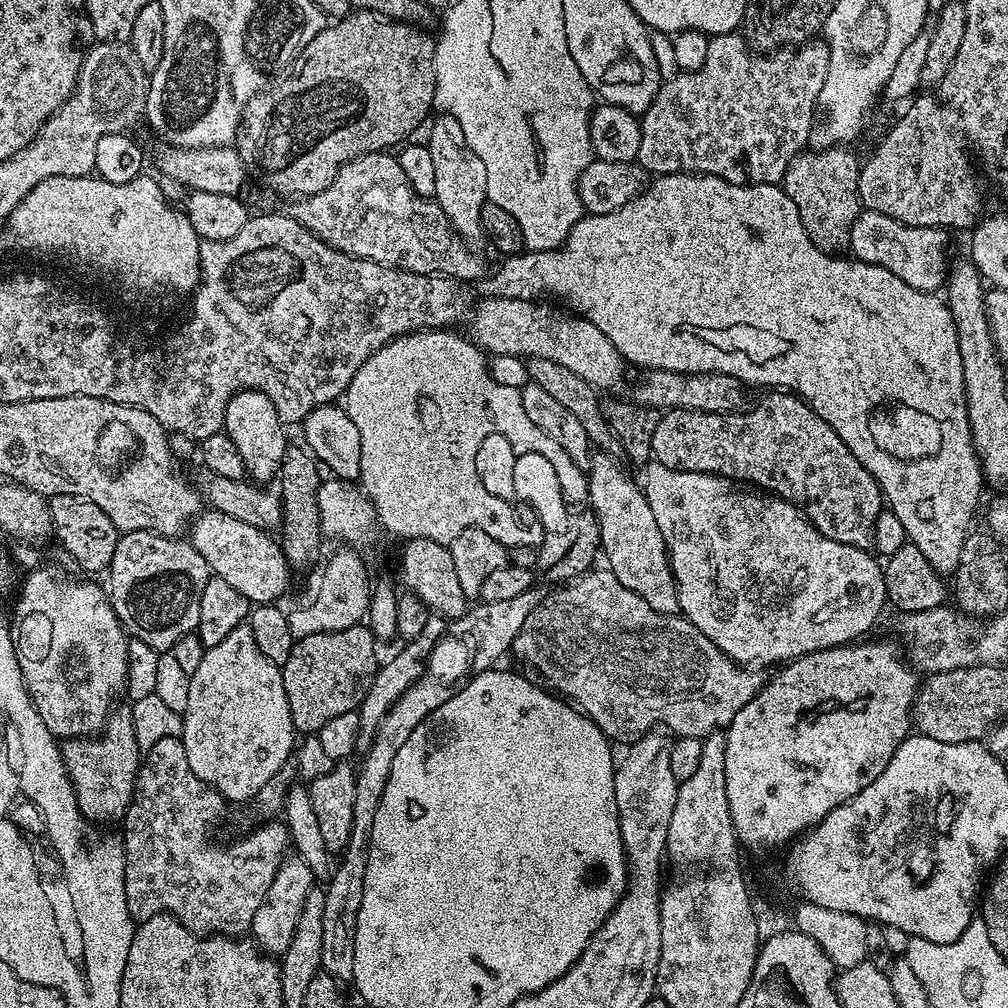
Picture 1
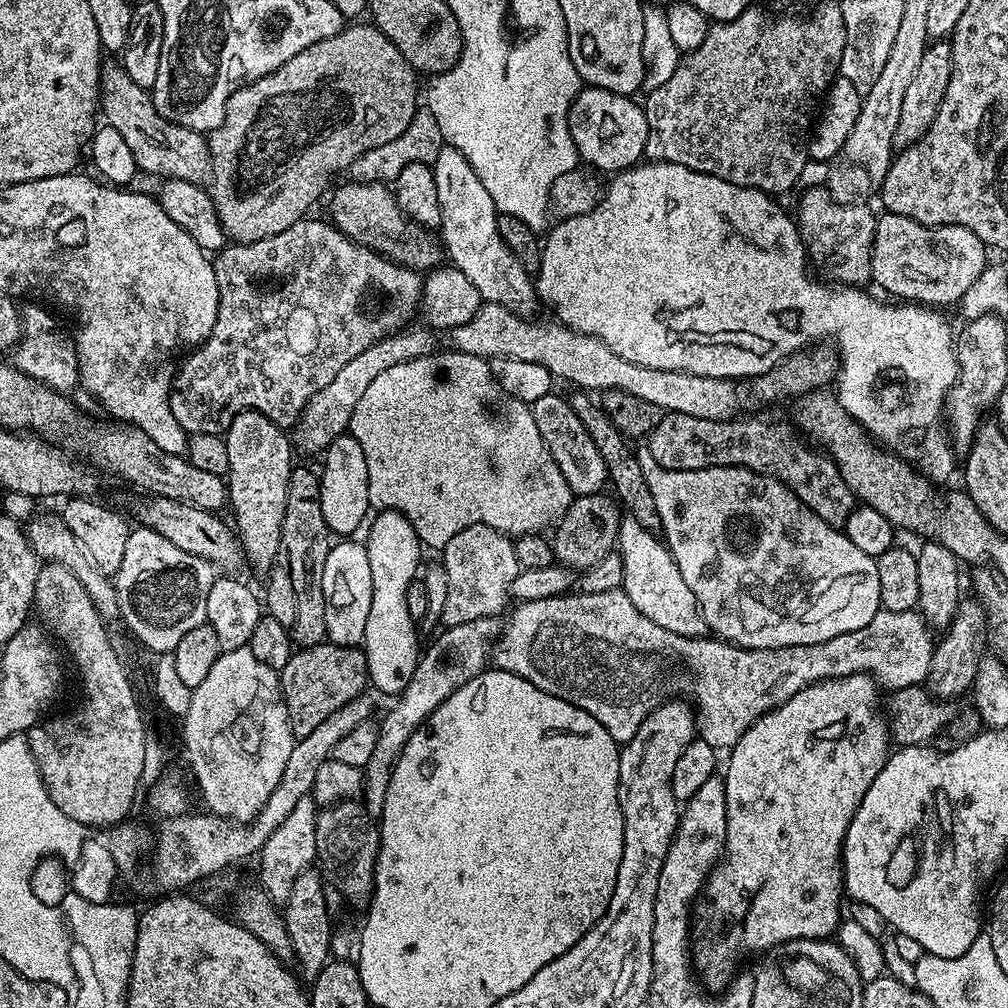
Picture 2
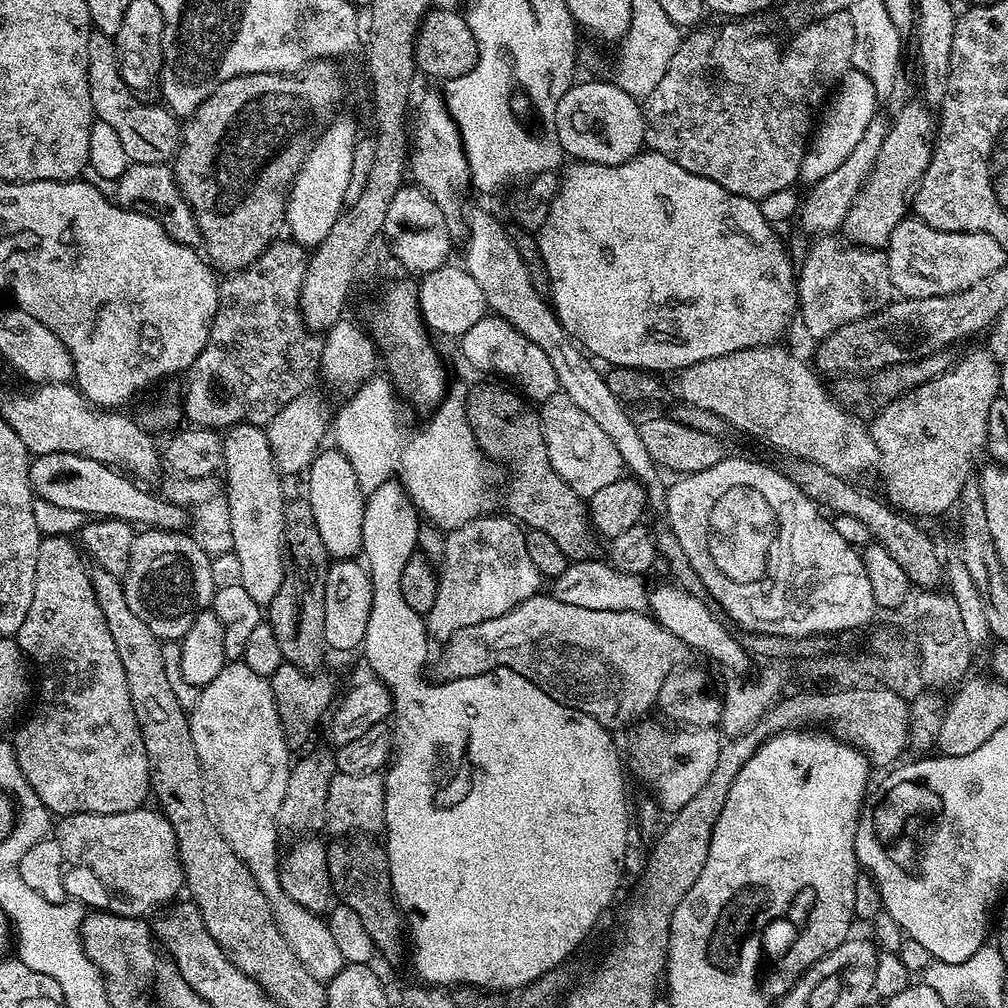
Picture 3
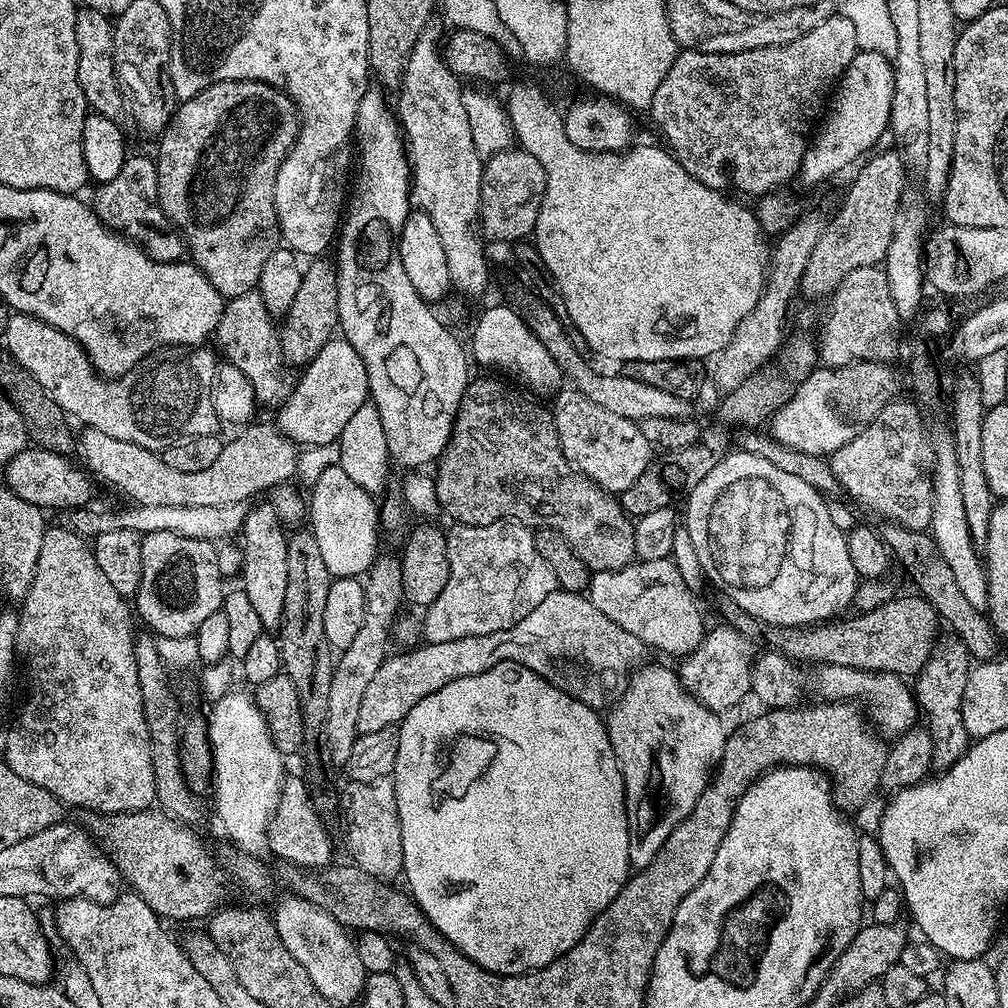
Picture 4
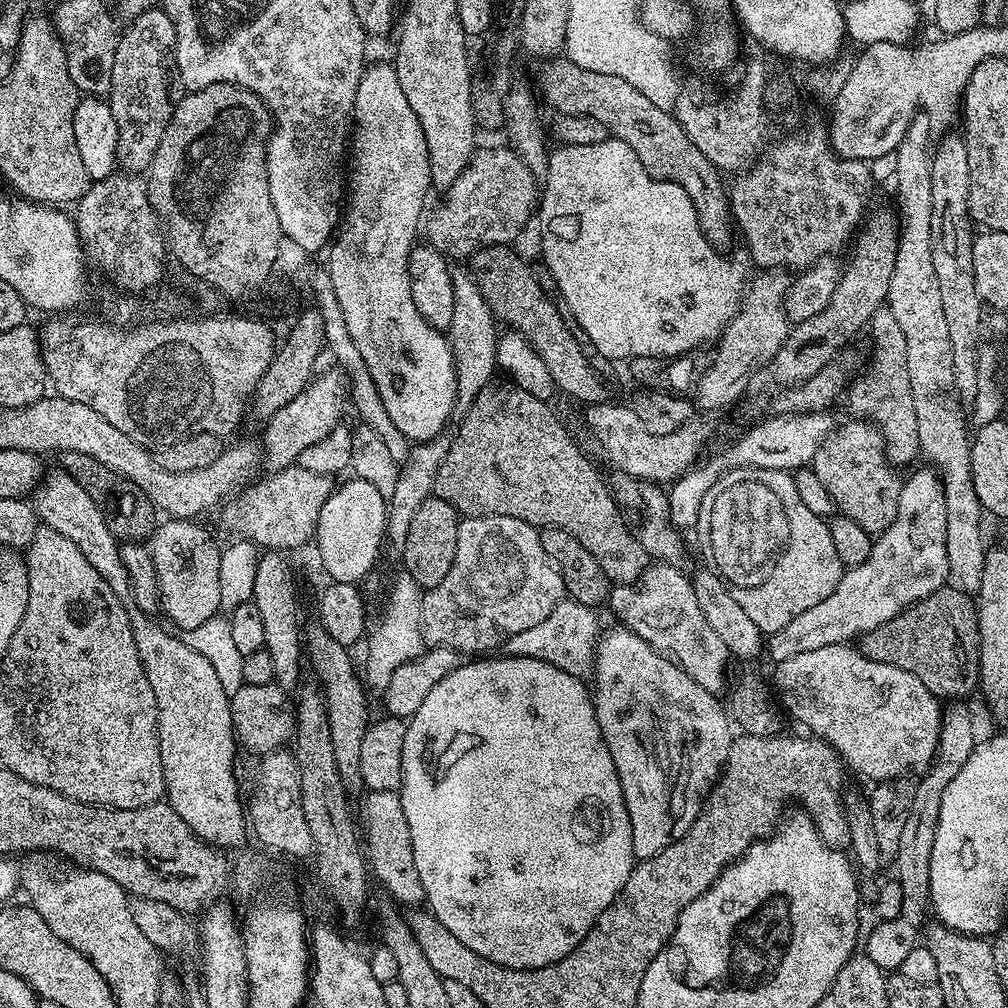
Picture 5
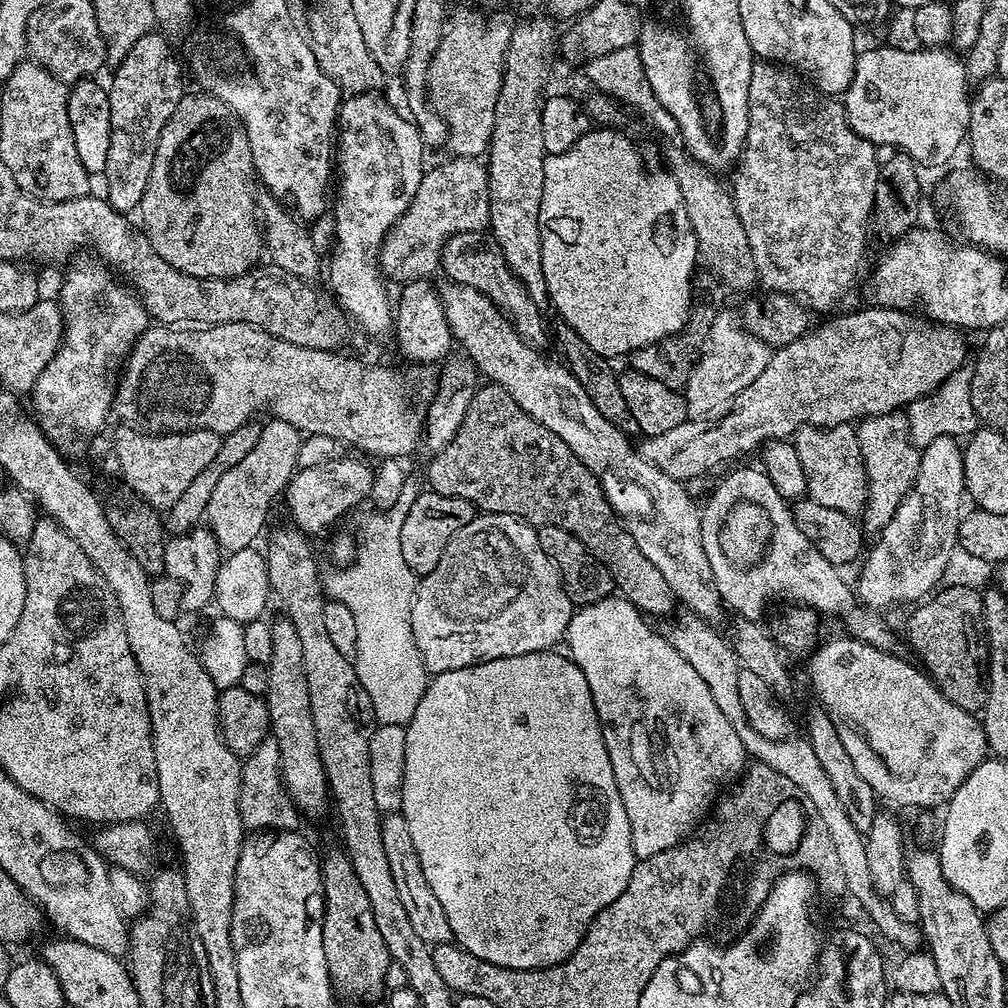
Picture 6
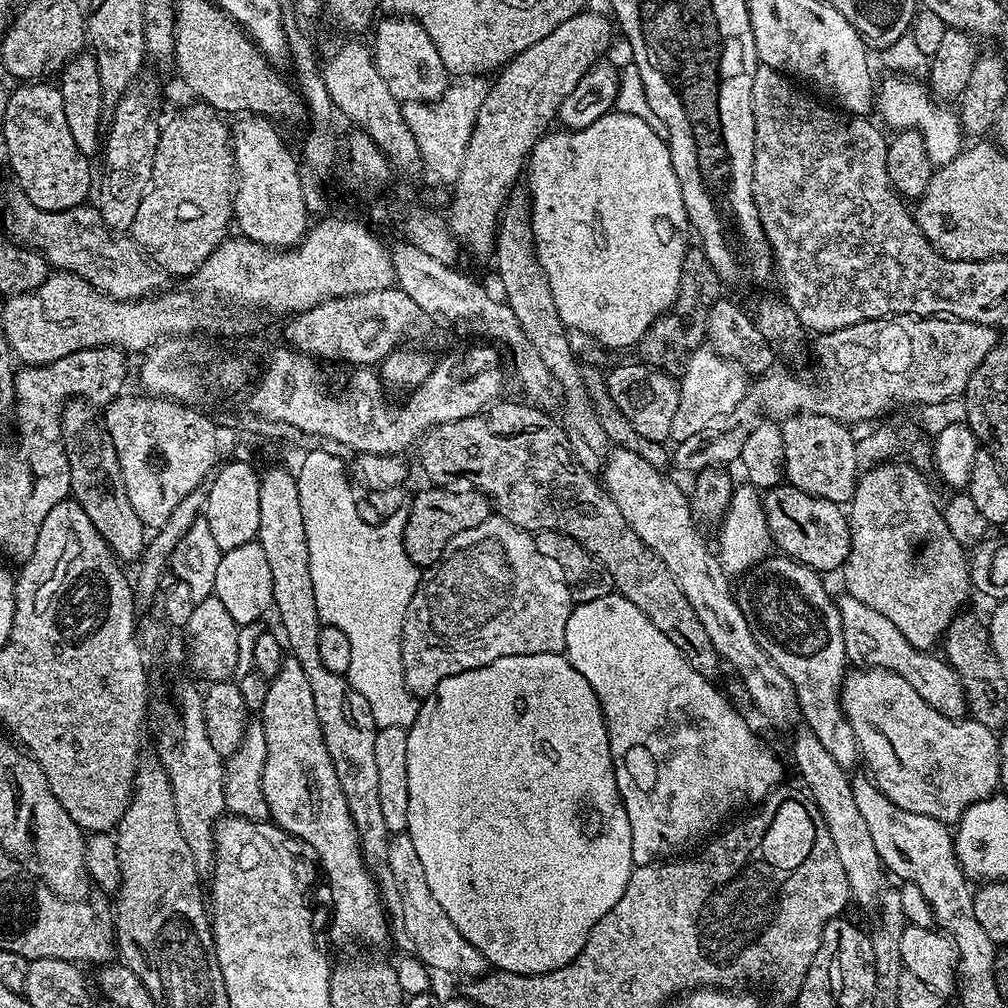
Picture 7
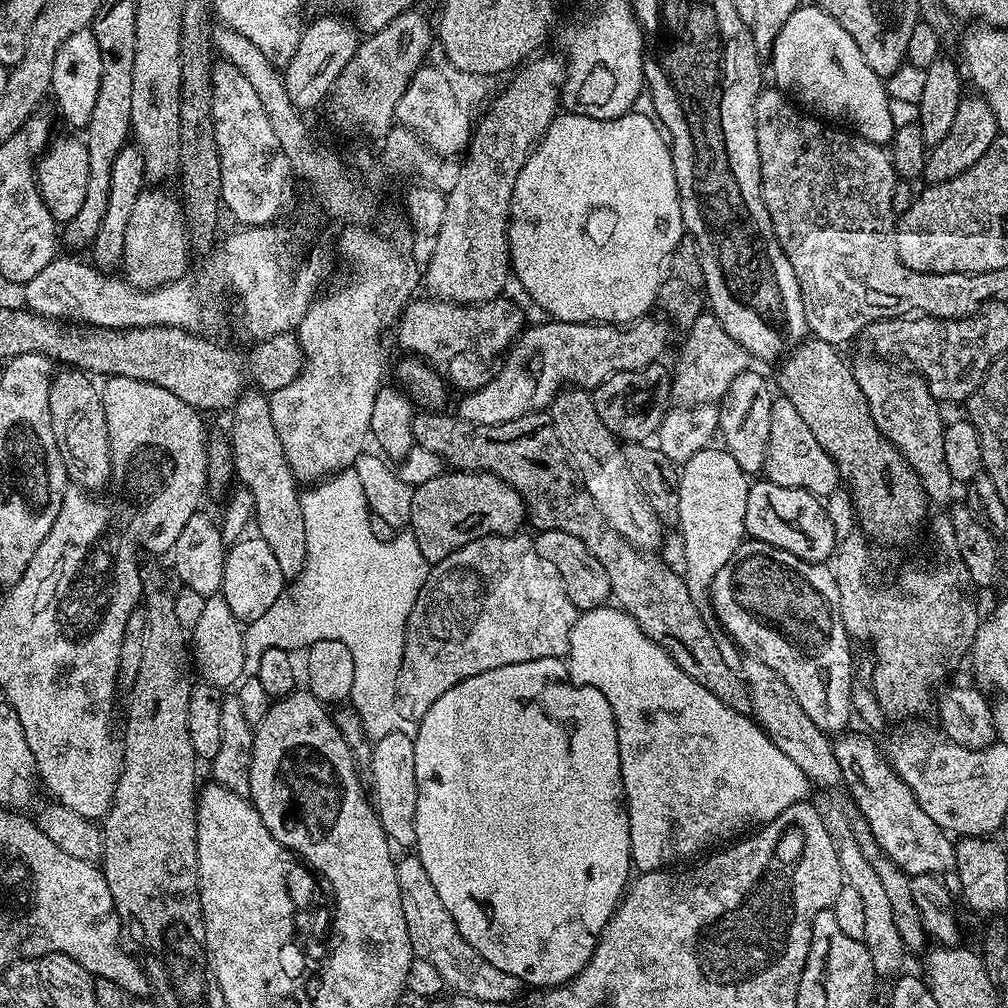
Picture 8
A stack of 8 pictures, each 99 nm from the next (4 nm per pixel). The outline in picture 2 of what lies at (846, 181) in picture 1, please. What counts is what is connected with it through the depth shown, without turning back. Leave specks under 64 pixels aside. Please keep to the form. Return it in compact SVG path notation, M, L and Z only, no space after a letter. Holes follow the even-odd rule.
M824 186L810 189L801 198L800 209L794 212L794 219L800 229L800 236L804 240L804 249L808 251L809 261L814 265L817 273L820 271L825 276L821 276L825 281L836 286L864 286L872 280L872 247L876 237L878 216L868 207L869 205L864 202L839 204Z

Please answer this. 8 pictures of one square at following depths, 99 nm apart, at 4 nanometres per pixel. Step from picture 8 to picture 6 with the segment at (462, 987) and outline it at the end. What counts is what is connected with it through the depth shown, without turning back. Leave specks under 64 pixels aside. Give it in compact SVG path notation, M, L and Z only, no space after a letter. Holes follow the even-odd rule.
M389 813L383 817L382 844L385 847L386 858L389 859L390 871L401 896L402 906L405 907L409 921L413 925L414 934L429 946L449 943L452 940L450 924L443 913L442 904L430 890L430 884L422 871L422 864L418 859L418 852L414 847L414 840L410 835L410 828L401 813Z

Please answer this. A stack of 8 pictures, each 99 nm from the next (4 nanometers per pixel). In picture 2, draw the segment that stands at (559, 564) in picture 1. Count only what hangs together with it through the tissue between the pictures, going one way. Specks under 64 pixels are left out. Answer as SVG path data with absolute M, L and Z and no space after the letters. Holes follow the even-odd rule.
M598 491L589 496L576 496L564 517L555 525L550 536L552 555L561 565L573 570L587 570L602 562L602 558L617 547L622 508L611 495L604 495L603 491Z

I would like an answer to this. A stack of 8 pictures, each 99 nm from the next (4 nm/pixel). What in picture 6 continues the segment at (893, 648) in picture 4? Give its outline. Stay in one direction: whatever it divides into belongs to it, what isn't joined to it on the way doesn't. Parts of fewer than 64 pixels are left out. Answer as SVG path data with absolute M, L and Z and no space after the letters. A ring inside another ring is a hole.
M964 584L943 588L909 611L913 612L904 624L904 636L937 690L954 706L976 714L983 709L988 693L986 665L990 649L984 630L984 597Z

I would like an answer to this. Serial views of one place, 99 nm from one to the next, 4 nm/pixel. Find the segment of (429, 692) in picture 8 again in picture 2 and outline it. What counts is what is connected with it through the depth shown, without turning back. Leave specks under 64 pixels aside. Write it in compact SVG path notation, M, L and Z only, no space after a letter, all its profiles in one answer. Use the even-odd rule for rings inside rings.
M471 524L466 526L442 550L442 561L449 578L446 604L442 609L441 621L447 627L453 628L462 622L474 622L474 618L497 617L504 608L504 603L509 603L512 583L514 578L522 571L516 557L515 543L505 533L494 530L485 524Z

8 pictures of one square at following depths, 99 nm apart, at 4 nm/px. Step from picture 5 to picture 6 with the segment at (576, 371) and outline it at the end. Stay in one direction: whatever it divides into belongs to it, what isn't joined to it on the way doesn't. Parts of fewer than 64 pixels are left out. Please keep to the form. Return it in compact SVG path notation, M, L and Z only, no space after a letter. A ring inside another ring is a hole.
M466 231L463 234L456 234L444 245L441 252L441 271L450 278L455 285L470 287L484 293L492 300L508 319L510 319L517 332L527 343L537 348L544 348L550 334L546 332L546 322L541 314L541 307L533 302L533 299L526 294L525 287L509 268L509 264L502 254L491 233L480 231Z

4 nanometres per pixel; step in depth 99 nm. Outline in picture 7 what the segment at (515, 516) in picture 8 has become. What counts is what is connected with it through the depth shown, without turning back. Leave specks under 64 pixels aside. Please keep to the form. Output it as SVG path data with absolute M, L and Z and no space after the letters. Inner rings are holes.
M428 486L407 505L408 521L404 527L404 545L410 562L423 570L432 567L444 553L446 542L454 538L454 534L462 534L462 530L470 530L470 526L478 526L493 515L494 509L487 496L479 490L463 490L456 492L452 488Z

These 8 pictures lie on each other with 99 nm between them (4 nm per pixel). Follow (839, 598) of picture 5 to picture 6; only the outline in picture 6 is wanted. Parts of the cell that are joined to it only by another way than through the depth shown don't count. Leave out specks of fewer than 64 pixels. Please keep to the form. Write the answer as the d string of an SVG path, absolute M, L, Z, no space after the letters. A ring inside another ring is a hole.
M938 437L922 449L918 478L912 491L894 510L888 525L879 529L876 545L867 549L868 557L867 552L863 557L860 581L854 584L854 592L865 609L883 610L895 604L915 605L941 583L939 580L943 578L952 555L958 552L960 507L964 500L966 504L961 445L957 437Z

